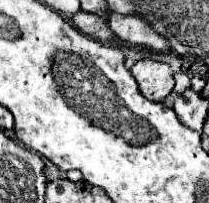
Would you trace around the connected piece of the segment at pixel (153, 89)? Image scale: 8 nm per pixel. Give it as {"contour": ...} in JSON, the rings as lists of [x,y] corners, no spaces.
{"contour":[[[150,58],[138,60],[132,66],[132,76],[136,78],[140,92],[148,100],[162,102],[174,88],[174,76],[166,62],[158,62],[158,60],[150,60]]]}

